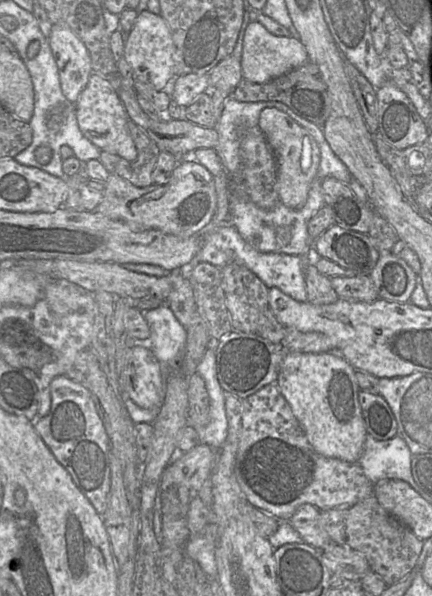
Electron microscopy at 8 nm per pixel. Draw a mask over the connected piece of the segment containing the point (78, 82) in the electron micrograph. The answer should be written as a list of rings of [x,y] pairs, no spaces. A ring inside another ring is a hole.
[[[65,23],[53,24],[48,39],[58,66],[62,92],[75,104],[93,73],[90,54]]]

